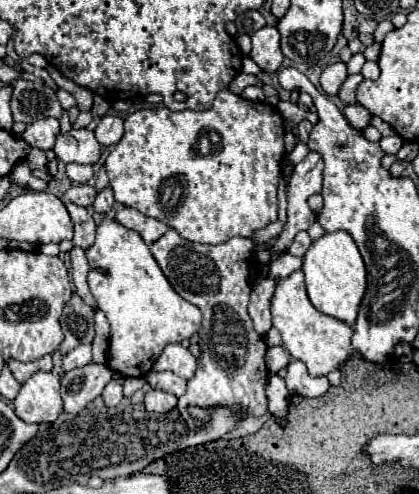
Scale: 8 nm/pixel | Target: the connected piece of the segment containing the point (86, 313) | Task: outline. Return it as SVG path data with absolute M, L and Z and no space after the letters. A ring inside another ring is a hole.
M74 292L68 304L64 306L62 318L62 332L64 332L64 342L60 346L62 354L68 354L80 344L92 344L94 340L94 312L88 304L82 302L82 298Z

